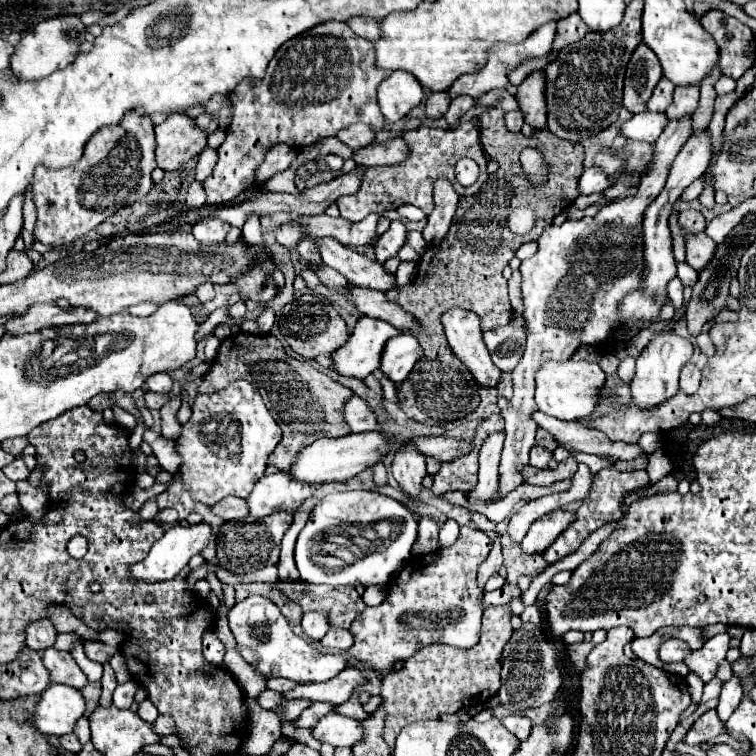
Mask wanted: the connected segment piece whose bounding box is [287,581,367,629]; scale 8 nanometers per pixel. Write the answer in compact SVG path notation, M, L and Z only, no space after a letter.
M287 583L287 597L307 611L327 611L333 627L349 629L357 615L365 611L365 603L353 587L329 587L311 583Z

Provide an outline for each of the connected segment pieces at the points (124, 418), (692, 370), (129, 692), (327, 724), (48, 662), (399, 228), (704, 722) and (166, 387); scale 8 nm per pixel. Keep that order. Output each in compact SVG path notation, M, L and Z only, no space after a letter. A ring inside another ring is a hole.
M111 407L113 409L113 413L115 413L115 421L121 425L121 427L131 427L131 425L137 425L137 421L135 421L135 417L129 413L129 411L125 411L125 409L121 409L121 407Z
M687 363L683 369L681 369L681 381L679 381L679 389L687 395L695 393L699 389L699 381L701 381L701 371L693 365L693 363Z
M125 683L125 685L119 685L113 693L113 703L119 707L119 709L129 709L131 703L133 703L133 695L137 691L137 683Z
M331 713L317 723L313 735L319 741L331 743L335 747L353 747L357 741L361 741L363 729L361 729L361 721L343 717L339 713Z
M49 647L43 653L43 663L49 669L53 683L63 683L63 685L69 685L75 689L83 689L87 685L85 673L79 669L75 659L67 651Z
M391 221L391 227L379 235L377 243L375 243L375 255L379 263L385 263L389 257L397 255L397 251L401 249L401 245L405 243L407 237L407 229L401 221Z
M711 709L711 711L703 713L703 715L695 721L695 725L689 729L689 733L687 733L687 737L685 737L685 743L689 743L689 745L701 745L701 743L705 743L705 741L713 741L713 739L715 739L717 735L721 735L721 733L727 733L725 723L719 721L717 711Z
M155 373L147 379L147 387L155 393L169 393L173 387L173 379L167 373Z

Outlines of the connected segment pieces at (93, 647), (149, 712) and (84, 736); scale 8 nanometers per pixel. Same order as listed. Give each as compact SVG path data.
M93 641L93 643L87 643L85 645L85 655L91 659L91 661L97 661L97 663L107 663L113 655L115 655L117 649L105 645L105 643L99 643L99 641Z
M145 699L141 705L139 705L139 711L137 711L137 715L143 719L143 721L149 721L149 723L153 723L155 719L157 719L157 709L155 709L155 705L149 701L149 699Z
M83 715L77 725L75 725L75 735L79 737L81 743L87 743L91 737L91 729L89 729L89 715Z

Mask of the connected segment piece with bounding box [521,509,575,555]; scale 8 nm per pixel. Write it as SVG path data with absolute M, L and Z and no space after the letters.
M557 509L553 513L547 513L545 517L541 517L541 521L535 521L531 525L529 533L521 541L521 549L527 555L543 553L559 537L559 533L563 533L573 521L575 521L575 511L569 509L561 509L561 511Z

